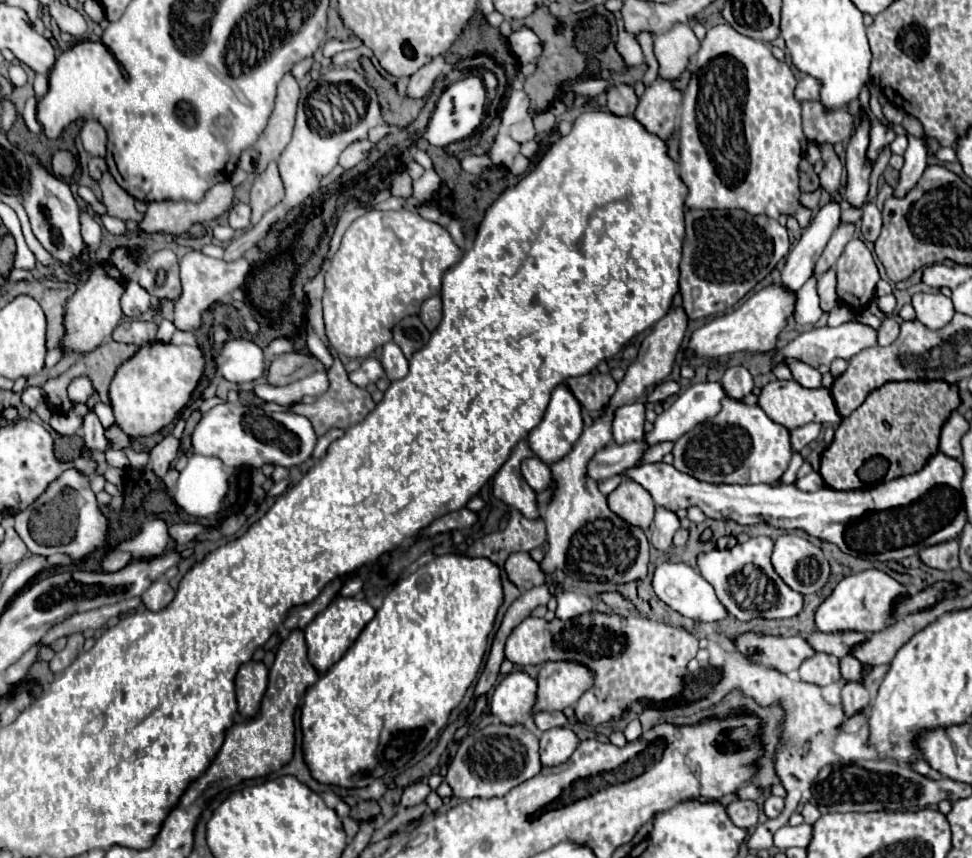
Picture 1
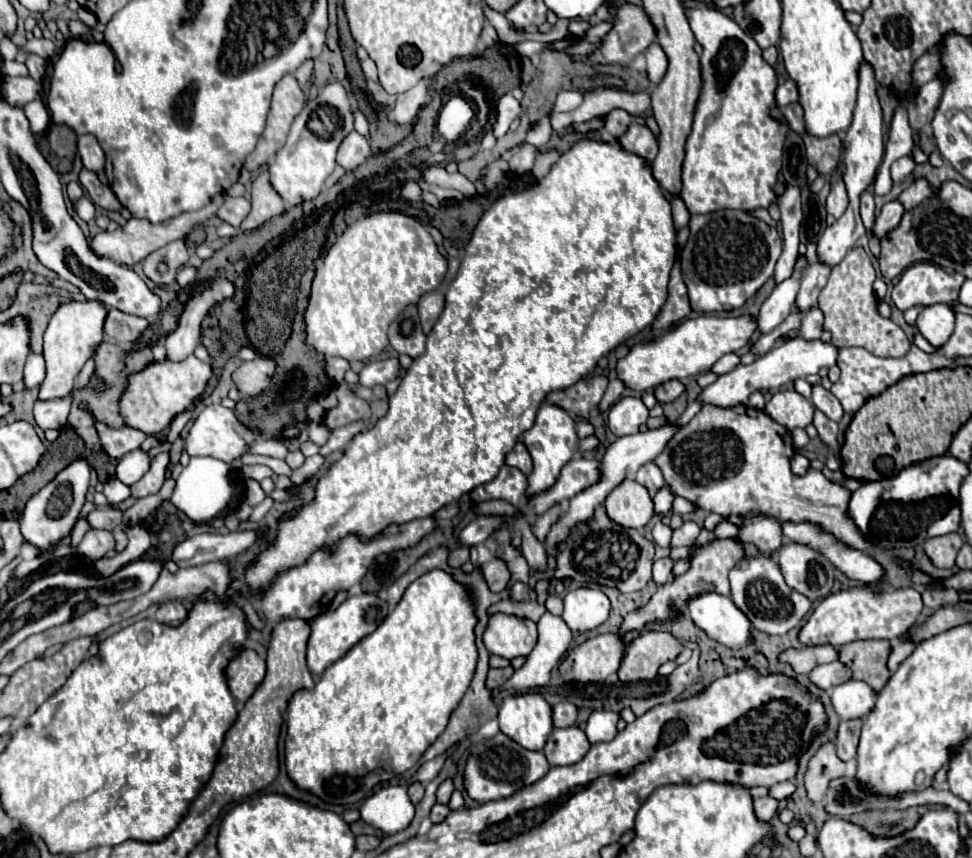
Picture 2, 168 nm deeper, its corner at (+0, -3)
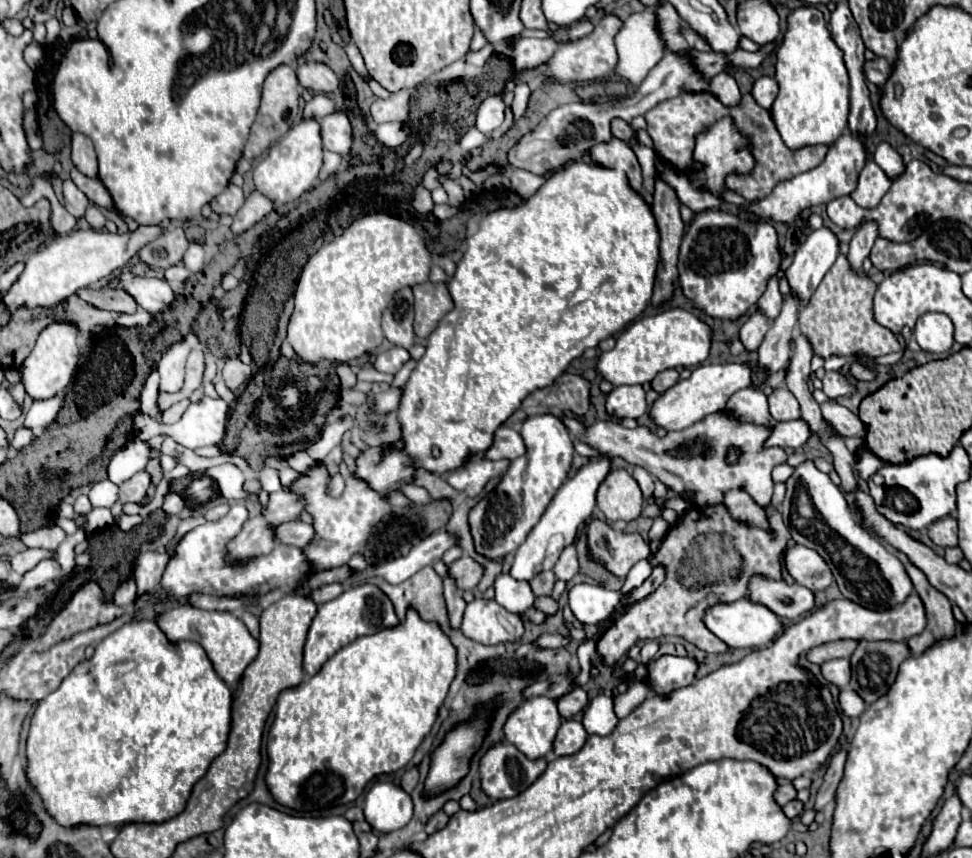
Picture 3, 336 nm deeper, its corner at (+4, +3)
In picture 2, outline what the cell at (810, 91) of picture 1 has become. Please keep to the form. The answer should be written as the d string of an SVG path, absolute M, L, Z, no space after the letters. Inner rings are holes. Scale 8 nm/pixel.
M787 79L785 83L781 83L781 85L777 87L775 97L777 97L777 105L779 105L779 107L785 107L785 105L789 105L789 103L797 103L797 101L799 101L797 85L795 85L791 79Z

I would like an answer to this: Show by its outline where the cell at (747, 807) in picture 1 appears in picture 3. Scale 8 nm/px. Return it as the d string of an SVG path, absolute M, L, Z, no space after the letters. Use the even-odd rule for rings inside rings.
M777 778L777 785L777 795L775 795L775 799L777 799L777 803L779 803L781 807L797 797L797 791L795 791L795 787L791 785L789 779Z

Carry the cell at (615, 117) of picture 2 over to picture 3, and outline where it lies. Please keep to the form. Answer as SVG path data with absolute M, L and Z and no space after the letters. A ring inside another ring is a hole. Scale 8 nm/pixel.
M613 119L611 121L611 133L613 133L613 137L617 137L625 143L629 143L629 139L633 137L633 129L623 119Z

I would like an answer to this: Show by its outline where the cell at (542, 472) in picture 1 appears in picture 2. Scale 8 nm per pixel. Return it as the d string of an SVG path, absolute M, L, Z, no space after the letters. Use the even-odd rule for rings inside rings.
M519 441L519 443L515 445L515 449L513 449L513 451L507 455L505 463L507 463L507 465L511 465L511 467L517 467L517 469L521 469L525 475L529 475L529 473L533 471L531 455L529 455L527 447L525 447L521 441Z

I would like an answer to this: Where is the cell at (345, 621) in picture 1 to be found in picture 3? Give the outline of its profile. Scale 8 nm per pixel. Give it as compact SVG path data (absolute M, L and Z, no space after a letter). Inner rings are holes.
M359 583L355 587L349 587L337 599L319 607L319 611L311 623L311 629L307 633L303 669L309 677L313 677L323 667L323 663L331 655L335 655L341 647L345 647L347 643L355 641L361 635L379 633L383 629L393 629L397 625L399 625L399 619L393 611L393 603L389 603L389 597L379 587L375 587L371 583Z

